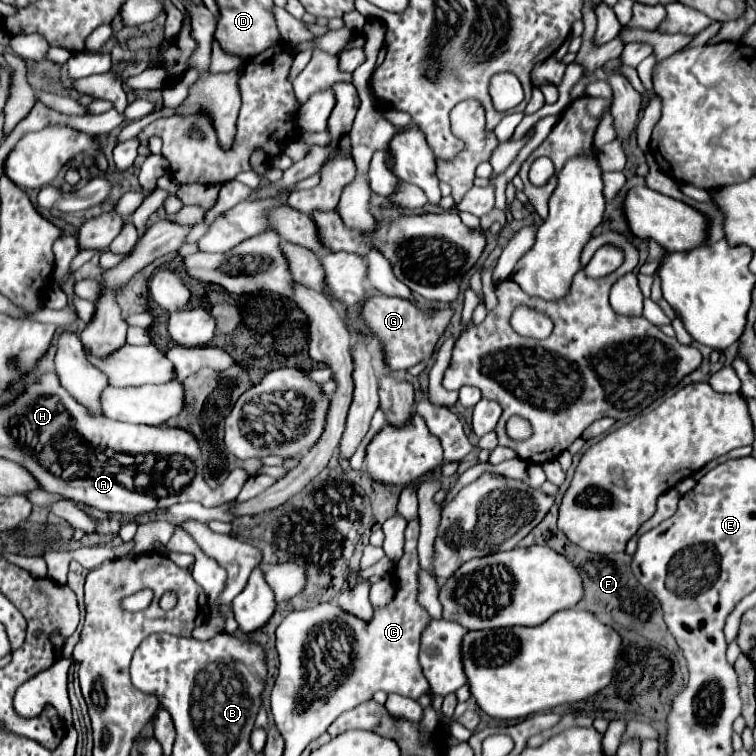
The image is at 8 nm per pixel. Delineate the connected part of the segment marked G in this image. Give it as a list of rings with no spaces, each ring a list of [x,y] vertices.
[[[369,296],[361,304],[361,318],[369,330],[371,336],[379,338],[381,350],[383,350],[383,362],[389,370],[407,370],[415,366],[421,360],[427,360],[433,354],[433,346],[437,344],[439,336],[443,334],[445,326],[449,324],[453,316],[453,310],[443,308],[435,310],[433,316],[427,316],[423,310],[413,306],[411,302],[405,302],[401,298],[389,298],[389,296]]]

